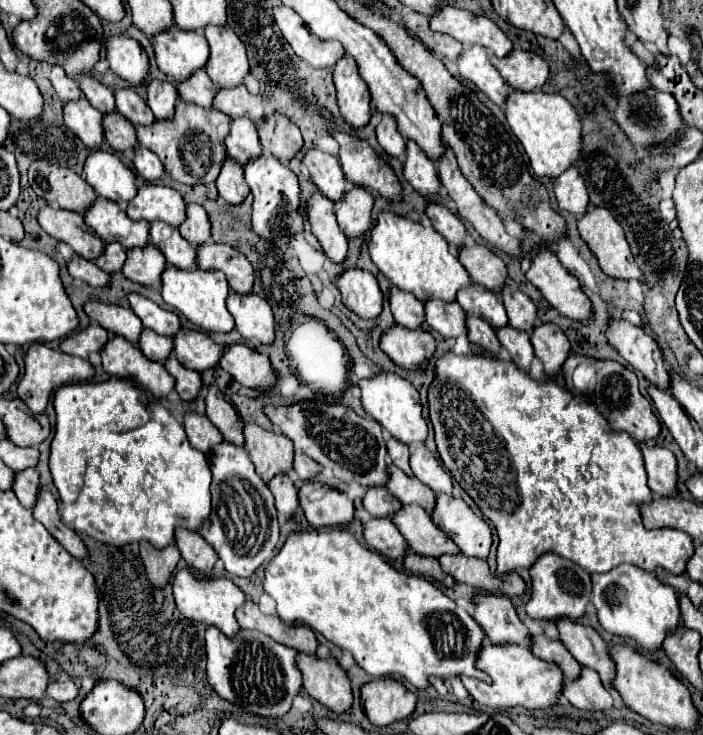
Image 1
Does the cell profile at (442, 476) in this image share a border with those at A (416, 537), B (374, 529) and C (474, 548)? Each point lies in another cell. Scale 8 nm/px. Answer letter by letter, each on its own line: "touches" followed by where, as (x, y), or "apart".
A: apart
B: apart
C: touches (445, 494)

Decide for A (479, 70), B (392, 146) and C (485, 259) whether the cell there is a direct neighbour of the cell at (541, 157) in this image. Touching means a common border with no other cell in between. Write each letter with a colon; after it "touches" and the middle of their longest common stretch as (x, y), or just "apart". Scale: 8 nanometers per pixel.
A: touches (505, 97)
B: apart
C: apart

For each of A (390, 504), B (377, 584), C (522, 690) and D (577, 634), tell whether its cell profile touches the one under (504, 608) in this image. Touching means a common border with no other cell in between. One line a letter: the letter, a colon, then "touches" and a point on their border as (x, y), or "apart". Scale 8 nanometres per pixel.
A: apart
B: touches (479, 626)
C: touches (506, 644)
D: apart

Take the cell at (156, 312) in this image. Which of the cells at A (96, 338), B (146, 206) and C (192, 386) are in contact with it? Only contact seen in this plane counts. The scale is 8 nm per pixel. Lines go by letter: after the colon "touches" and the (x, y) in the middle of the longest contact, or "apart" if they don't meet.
A: apart
B: apart
C: apart

